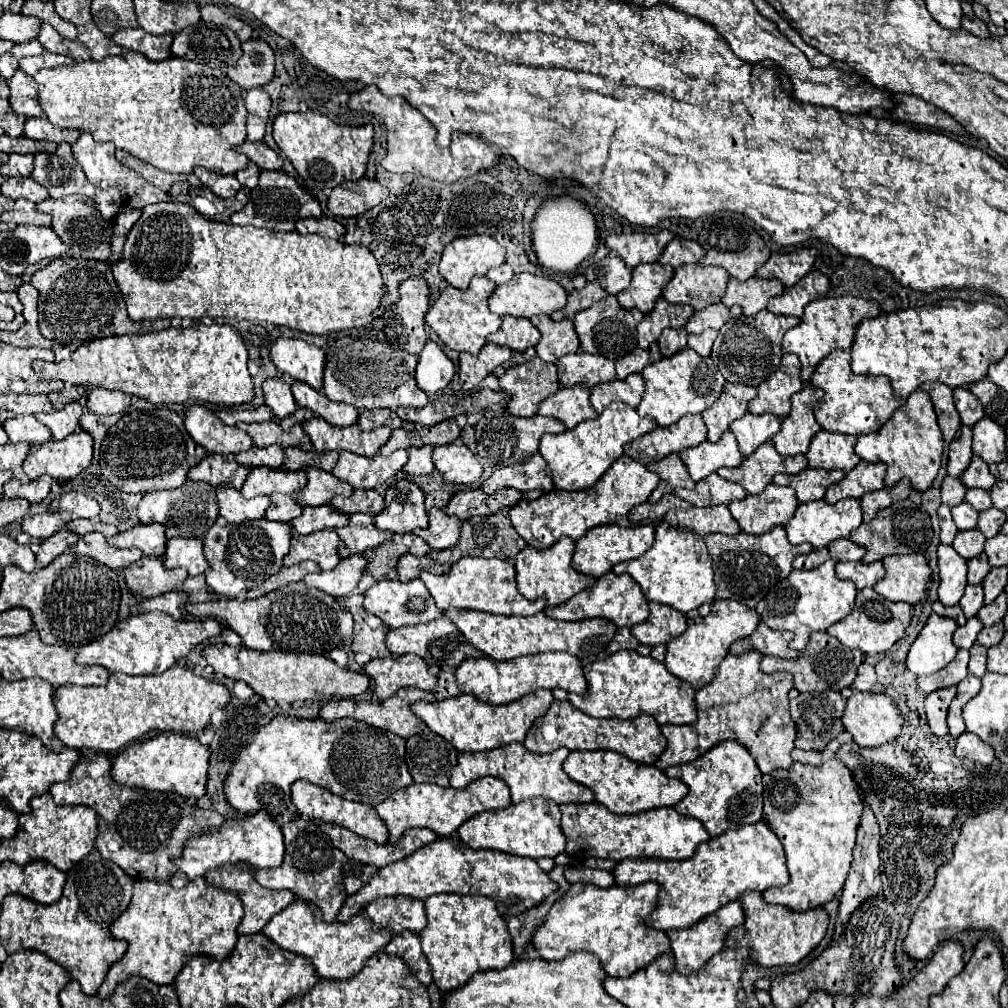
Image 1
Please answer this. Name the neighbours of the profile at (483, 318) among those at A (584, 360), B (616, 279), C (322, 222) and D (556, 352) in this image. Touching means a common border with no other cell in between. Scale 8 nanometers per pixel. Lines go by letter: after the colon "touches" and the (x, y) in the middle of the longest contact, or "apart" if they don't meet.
A: apart
B: apart
C: apart
D: apart

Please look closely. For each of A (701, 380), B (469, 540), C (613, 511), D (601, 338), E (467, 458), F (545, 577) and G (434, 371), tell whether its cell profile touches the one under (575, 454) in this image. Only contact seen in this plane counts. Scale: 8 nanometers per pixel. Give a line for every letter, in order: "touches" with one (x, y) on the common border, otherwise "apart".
A: touches (647, 416)
B: apart
C: touches (594, 484)
D: apart
E: apart
F: apart
G: apart

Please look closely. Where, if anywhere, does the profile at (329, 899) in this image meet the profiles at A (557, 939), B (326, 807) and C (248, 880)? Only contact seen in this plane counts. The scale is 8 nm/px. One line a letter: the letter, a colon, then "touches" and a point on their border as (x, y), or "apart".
A: apart
B: touches (308, 817)
C: touches (272, 888)

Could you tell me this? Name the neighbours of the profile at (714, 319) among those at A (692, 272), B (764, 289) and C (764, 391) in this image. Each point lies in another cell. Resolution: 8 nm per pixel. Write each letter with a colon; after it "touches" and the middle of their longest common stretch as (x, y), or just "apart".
A: touches (709, 305)
B: touches (733, 305)
C: apart

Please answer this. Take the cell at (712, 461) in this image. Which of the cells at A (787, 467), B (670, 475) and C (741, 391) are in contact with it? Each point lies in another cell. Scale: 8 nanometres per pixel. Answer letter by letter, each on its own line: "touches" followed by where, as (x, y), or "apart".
A: touches (731, 467)
B: touches (686, 468)
C: touches (719, 439)

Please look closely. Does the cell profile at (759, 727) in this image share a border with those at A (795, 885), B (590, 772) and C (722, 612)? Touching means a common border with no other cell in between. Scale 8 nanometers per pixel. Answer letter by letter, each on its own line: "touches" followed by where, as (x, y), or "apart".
A: touches (779, 768)
B: touches (659, 768)
C: touches (714, 673)

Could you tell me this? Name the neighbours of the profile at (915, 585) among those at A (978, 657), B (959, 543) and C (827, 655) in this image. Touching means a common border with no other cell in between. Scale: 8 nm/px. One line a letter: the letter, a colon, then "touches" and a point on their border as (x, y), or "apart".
A: apart
B: apart
C: apart

